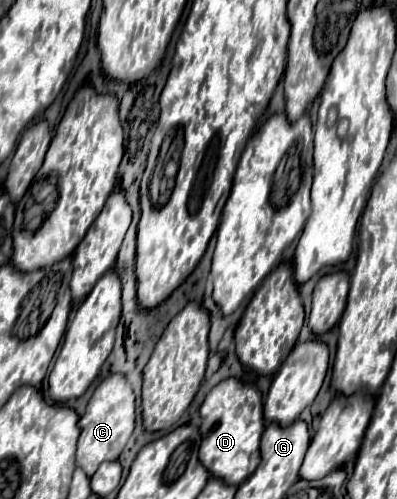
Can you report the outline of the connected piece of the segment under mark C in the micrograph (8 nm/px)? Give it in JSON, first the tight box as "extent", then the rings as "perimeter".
{"extent":[76,373,134,477],"perimeter":[[[112,373],[96,387],[86,405],[86,413],[78,421],[78,427],[80,437],[76,449],[76,465],[82,467],[90,477],[94,475],[100,463],[118,459],[118,455],[122,453],[126,441],[134,431],[134,393],[126,375]]]}

